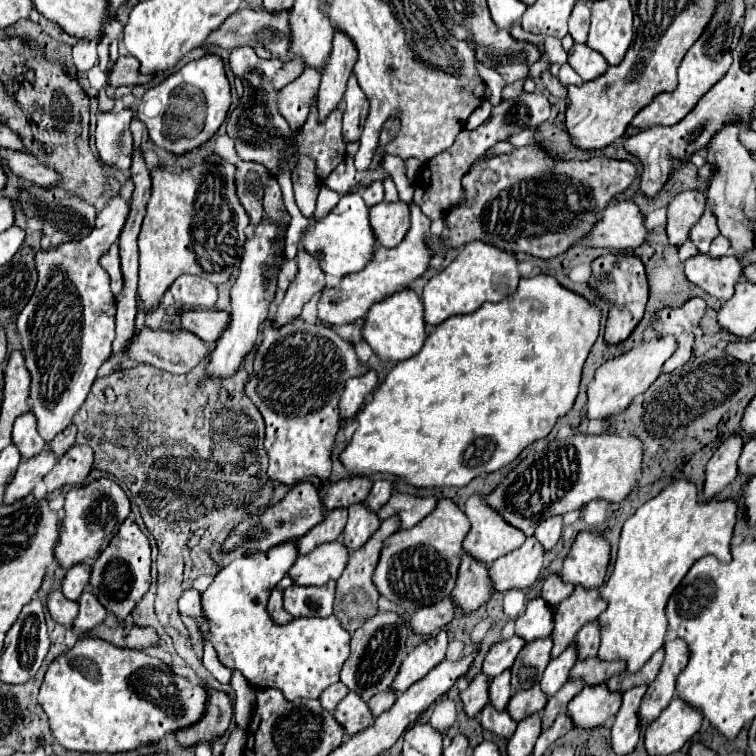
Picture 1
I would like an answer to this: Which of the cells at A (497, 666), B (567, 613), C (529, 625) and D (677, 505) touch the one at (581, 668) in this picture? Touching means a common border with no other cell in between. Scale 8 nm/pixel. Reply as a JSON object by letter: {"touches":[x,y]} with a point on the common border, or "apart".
{"A":"apart","B":"apart","C":"apart","D":{"touches":[614,660]}}

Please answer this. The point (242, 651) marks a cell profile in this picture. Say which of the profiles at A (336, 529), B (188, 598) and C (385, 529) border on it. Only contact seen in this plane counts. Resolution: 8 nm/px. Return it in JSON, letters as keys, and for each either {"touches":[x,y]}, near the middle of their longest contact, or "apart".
{"A":{"touches":[296,548]},"B":{"touches":[199,609]},"C":{"touches":[341,625]}}

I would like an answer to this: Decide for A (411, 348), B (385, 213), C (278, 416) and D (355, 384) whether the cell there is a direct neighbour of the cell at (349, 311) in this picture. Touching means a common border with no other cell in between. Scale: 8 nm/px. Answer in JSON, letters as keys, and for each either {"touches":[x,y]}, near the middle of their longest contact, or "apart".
{"A":{"touches":[383,299]},"B":{"touches":[404,236]},"C":{"touches":[323,323]},"D":"apart"}

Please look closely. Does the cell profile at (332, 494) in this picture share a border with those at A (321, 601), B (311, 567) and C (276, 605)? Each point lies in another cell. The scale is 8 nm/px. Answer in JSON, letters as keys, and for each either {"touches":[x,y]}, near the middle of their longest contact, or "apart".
{"A":"apart","B":"apart","C":"apart"}

